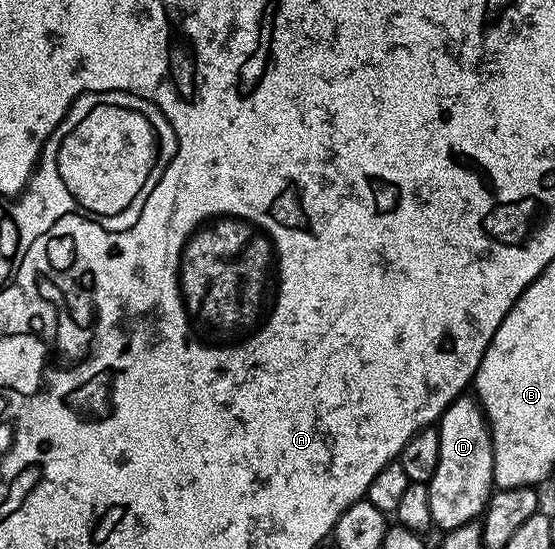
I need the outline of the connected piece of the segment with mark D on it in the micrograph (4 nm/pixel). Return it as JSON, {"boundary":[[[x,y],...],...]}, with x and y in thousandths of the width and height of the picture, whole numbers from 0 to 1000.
{"boundary":[[[834,716],[818,727],[786,776],[793,789],[793,847],[786,847],[786,862],[771,885],[778,954],[784,962],[791,960],[791,969],[802,971],[838,953],[856,951],[874,931],[876,916],[892,893],[890,827],[876,754],[859,725],[845,718]]]}

